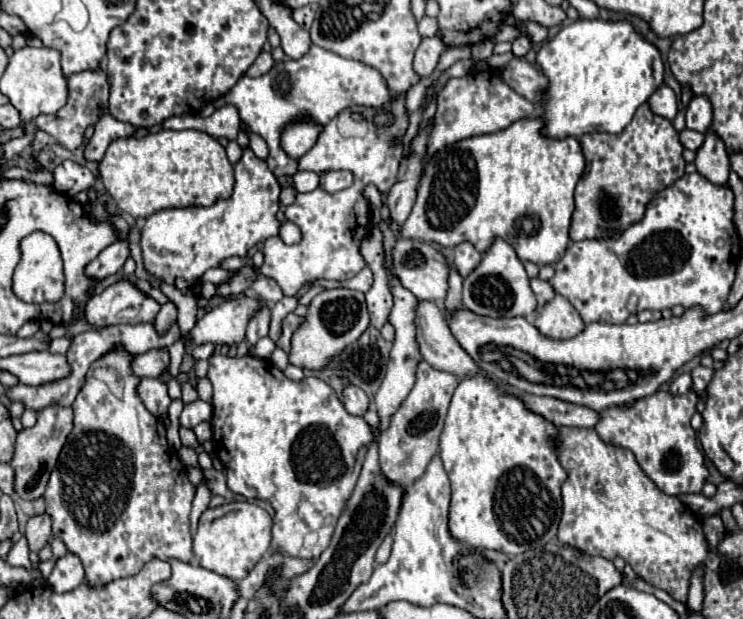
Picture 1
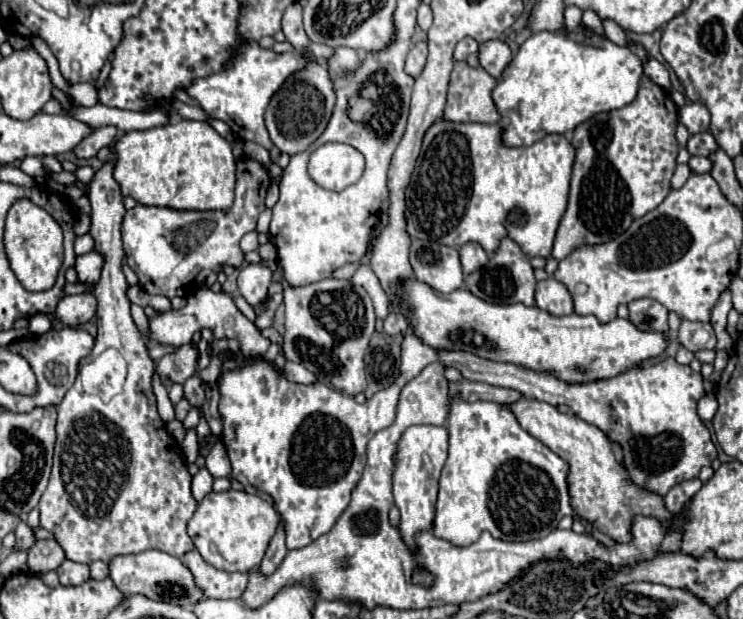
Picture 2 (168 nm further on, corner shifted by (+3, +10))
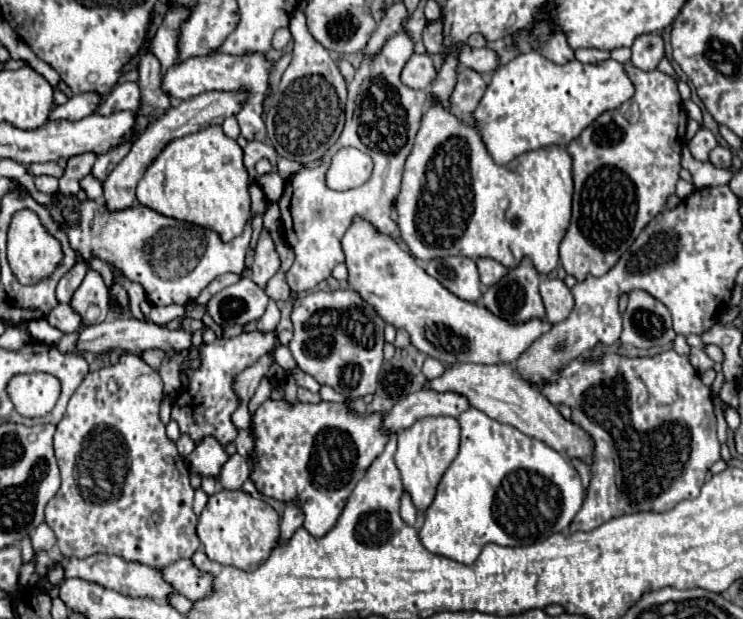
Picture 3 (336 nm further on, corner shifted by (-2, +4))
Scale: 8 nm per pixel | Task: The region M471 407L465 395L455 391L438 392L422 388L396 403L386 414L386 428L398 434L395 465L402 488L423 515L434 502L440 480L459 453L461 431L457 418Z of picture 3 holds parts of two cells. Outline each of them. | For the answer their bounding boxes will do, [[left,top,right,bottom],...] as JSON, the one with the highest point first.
[[386,388,471,434],[395,417,461,515]]

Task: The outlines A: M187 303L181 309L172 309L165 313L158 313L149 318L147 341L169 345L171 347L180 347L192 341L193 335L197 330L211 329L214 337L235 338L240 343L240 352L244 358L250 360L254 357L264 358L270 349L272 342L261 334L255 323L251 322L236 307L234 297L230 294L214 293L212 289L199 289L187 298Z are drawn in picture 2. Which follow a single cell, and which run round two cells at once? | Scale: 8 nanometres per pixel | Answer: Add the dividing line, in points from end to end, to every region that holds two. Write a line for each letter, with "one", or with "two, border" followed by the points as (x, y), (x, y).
A: one

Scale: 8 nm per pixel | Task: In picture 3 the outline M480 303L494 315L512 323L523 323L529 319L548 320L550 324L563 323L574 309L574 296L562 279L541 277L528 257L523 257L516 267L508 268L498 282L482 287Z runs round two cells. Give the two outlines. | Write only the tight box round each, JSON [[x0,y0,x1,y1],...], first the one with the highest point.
[[480,257,545,323],[539,277,574,324]]

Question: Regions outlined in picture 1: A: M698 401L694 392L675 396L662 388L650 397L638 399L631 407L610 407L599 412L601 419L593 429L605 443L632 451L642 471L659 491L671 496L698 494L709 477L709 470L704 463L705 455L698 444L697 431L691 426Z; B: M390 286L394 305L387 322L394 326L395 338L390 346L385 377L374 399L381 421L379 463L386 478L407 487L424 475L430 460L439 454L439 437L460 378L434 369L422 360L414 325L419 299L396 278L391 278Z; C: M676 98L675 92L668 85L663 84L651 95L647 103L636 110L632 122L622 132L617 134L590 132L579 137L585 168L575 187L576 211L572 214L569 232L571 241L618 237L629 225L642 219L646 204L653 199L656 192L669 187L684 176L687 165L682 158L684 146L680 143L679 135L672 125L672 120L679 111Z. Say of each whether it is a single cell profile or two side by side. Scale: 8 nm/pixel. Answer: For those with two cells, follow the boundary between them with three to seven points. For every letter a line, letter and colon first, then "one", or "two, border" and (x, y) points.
A: one
B: two, border (421, 359), (414, 371), (412, 388), (389, 418), (387, 426), (381, 430)
C: two, border (648, 102), (648, 106), (656, 114), (664, 116), (671, 121)

